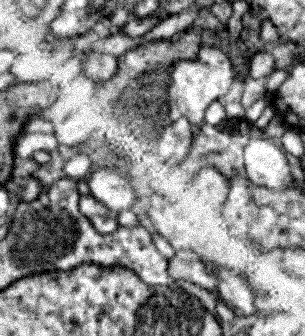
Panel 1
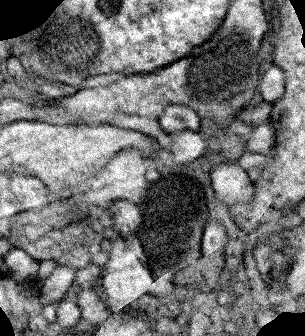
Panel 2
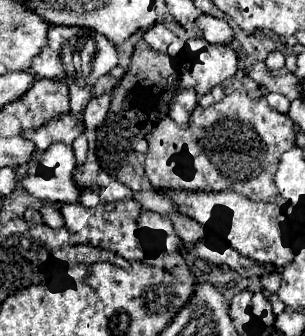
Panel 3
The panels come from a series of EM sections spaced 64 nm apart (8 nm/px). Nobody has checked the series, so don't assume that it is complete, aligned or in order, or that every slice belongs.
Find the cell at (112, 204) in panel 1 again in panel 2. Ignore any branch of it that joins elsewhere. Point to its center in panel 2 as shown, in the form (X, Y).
(187, 144)

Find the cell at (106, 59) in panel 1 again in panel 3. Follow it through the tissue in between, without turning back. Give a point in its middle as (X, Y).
(95, 113)

